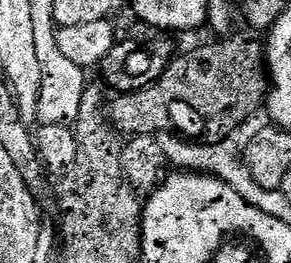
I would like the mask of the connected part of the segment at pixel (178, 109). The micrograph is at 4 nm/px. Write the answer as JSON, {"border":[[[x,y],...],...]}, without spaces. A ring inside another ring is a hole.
{"border":[[[229,35],[220,38],[217,44],[204,44],[197,52],[188,52],[185,56],[169,59],[164,73],[137,92],[126,92],[115,97],[112,109],[107,109],[107,118],[111,125],[125,137],[148,136],[155,128],[164,128],[168,120],[177,128],[179,135],[188,142],[214,143],[227,140],[233,135],[239,124],[244,124],[256,111],[261,111],[266,100],[266,56],[262,44],[256,40],[247,40],[244,36]]]}

